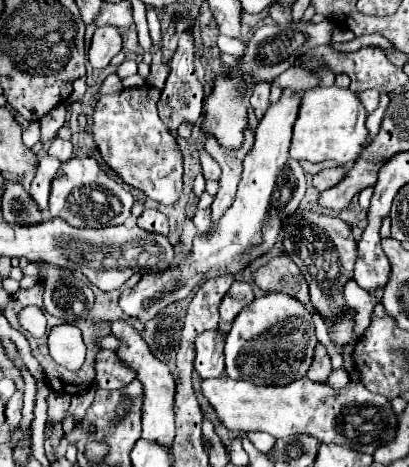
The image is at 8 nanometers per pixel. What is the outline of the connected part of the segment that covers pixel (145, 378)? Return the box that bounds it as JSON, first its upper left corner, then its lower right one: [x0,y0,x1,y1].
[111,322,176,446]

